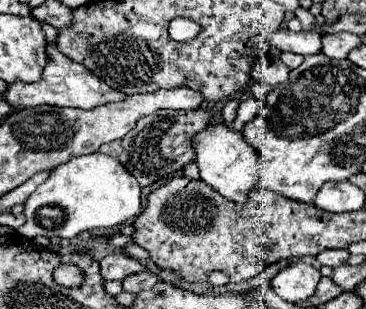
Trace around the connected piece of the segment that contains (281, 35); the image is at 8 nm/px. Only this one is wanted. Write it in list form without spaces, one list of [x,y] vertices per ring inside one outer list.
[[[277,30],[275,34],[267,36],[267,42],[271,48],[277,48],[281,52],[293,52],[301,56],[317,54],[321,50],[321,34],[317,32],[291,32],[291,30]]]

